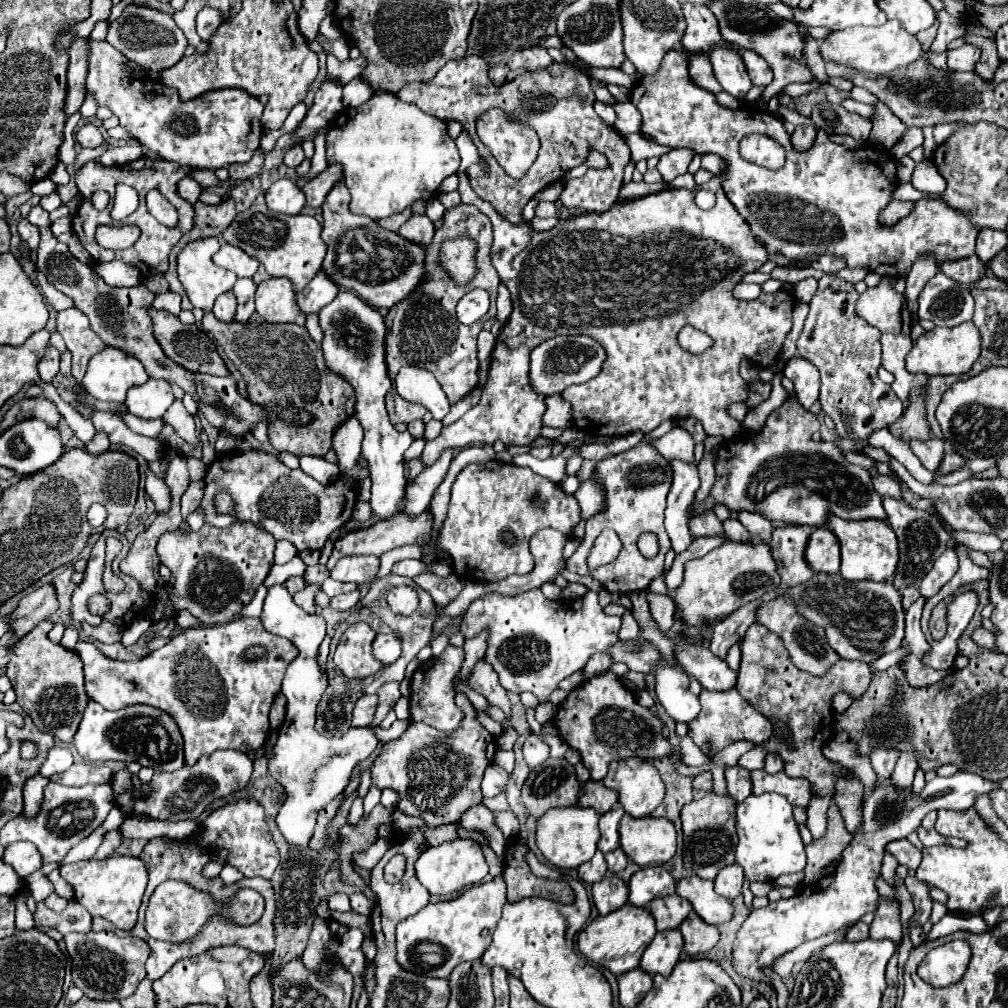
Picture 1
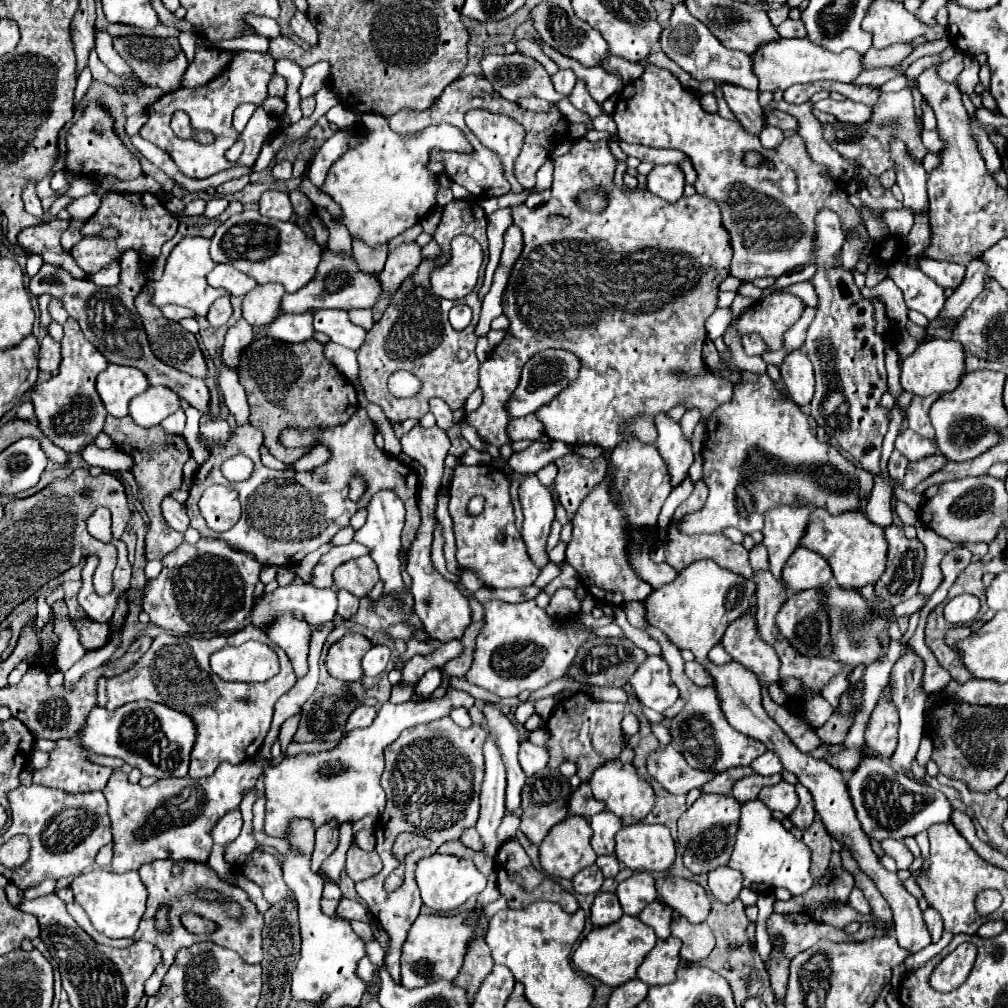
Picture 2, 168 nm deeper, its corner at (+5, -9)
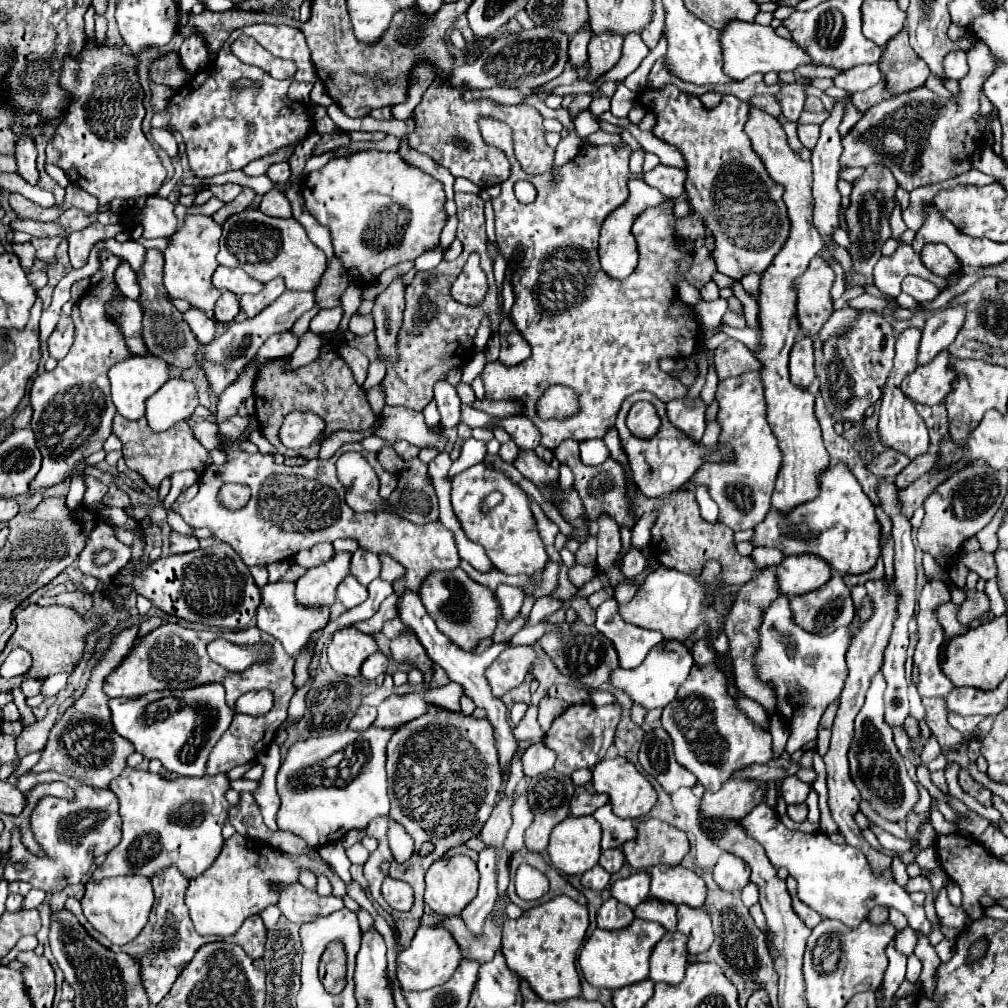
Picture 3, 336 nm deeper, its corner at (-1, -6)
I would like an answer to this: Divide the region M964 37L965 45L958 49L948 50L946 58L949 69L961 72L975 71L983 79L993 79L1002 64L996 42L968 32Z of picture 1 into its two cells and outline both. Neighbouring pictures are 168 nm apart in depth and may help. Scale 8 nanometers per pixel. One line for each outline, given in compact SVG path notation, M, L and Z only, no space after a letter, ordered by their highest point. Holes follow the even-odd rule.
M968 32L965 33L964 37L966 43L976 45L982 50L981 58L979 58L979 62L977 62L974 69L975 73L978 73L983 79L993 79L997 69L1002 64L996 48L996 42Z
M965 43L958 49L948 50L947 65L950 70L961 72L974 71L979 58L981 58L982 50L976 45Z

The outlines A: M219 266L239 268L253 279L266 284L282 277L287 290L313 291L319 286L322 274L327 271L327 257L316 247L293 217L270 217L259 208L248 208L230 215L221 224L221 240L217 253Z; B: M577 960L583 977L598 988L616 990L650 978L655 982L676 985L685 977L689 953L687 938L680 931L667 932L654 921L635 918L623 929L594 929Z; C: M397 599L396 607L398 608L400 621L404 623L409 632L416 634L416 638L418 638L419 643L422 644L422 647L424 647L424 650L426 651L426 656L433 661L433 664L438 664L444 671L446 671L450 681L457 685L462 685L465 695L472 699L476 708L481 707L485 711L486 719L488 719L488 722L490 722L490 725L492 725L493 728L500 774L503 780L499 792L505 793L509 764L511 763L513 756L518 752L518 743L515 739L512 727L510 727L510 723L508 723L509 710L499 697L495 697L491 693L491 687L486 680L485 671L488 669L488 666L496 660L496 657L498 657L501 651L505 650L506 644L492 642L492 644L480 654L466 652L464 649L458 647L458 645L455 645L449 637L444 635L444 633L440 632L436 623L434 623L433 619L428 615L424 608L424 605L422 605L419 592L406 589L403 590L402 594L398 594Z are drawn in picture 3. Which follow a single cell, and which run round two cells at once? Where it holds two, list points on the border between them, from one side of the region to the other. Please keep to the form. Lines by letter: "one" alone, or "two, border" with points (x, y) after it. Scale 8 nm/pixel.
A: one
B: two, border (666, 931), (651, 950), (648, 960), (649, 977)
C: one

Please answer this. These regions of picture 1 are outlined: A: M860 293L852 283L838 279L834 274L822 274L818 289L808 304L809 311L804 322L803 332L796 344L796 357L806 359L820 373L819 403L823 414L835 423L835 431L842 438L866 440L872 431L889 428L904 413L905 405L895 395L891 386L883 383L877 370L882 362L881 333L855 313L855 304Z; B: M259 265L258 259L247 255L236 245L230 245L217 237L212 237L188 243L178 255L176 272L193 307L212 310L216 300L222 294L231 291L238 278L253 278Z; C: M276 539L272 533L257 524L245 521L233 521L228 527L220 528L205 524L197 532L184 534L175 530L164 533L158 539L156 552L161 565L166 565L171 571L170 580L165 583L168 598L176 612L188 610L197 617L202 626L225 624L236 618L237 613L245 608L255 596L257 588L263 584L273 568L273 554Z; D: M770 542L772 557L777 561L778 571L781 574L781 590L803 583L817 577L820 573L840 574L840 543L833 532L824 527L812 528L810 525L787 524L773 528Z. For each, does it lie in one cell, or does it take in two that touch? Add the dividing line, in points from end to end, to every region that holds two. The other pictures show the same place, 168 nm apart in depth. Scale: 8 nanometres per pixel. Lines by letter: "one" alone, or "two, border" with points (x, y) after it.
A: one
B: two, border (221, 241), (218, 249), (212, 256), (212, 260), (219, 266), (230, 270), (237, 278)
C: one
D: two, border (813, 528), (804, 548), (804, 556), (806, 562), (817, 574)

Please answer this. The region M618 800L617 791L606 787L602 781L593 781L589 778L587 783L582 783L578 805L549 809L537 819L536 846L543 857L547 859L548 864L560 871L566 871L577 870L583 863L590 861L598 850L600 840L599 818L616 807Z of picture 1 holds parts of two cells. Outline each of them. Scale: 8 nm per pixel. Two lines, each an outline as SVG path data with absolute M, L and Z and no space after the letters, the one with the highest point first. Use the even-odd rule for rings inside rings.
M589 778L587 783L582 783L578 804L580 807L593 808L601 816L616 807L618 800L617 791L606 787L602 781Z
M579 804L549 809L536 821L536 846L550 866L560 871L577 870L583 863L590 861L598 850L599 818L600 815L593 808L580 807Z

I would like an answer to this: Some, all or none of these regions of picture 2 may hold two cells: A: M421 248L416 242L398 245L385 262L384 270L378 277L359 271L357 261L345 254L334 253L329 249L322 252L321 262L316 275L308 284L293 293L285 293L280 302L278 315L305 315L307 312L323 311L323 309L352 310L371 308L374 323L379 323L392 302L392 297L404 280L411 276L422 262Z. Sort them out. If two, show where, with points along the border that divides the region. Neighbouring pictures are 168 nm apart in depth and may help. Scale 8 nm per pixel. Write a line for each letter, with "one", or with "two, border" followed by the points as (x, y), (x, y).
A: two, border (378, 277), (380, 294), (371, 308)

